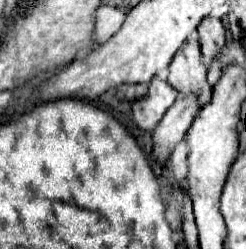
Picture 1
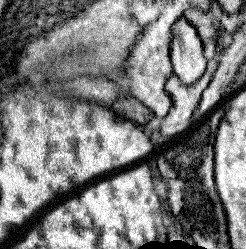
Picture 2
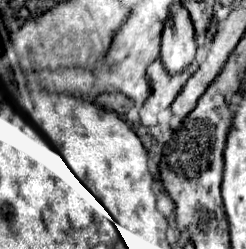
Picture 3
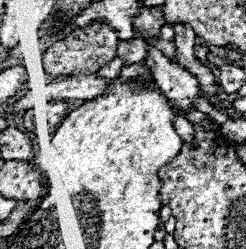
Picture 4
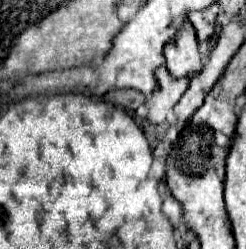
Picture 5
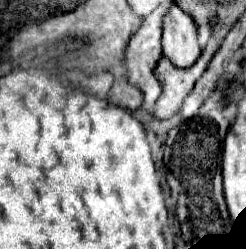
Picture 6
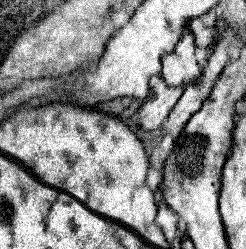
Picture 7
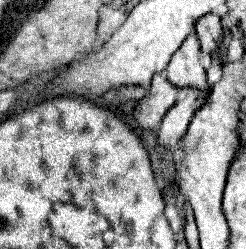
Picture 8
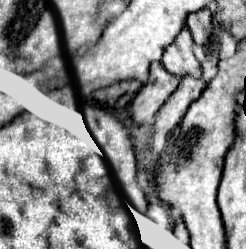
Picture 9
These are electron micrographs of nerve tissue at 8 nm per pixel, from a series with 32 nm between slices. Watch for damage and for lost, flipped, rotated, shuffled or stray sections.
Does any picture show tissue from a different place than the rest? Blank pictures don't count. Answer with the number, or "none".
4

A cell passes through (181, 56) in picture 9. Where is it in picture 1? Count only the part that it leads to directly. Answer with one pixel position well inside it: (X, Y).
(187, 75)

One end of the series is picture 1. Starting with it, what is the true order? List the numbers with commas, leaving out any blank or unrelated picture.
1, 8, 9, 7, 5, 3, 2, 6

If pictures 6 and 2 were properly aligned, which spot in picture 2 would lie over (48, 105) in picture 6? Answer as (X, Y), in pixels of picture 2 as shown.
(55, 117)

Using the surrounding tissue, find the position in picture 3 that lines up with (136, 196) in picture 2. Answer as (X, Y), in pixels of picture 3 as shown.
(140, 211)

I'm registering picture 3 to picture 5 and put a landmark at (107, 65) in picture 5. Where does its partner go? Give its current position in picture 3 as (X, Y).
(100, 66)

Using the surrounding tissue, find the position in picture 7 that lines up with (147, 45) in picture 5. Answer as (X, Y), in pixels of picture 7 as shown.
(143, 51)

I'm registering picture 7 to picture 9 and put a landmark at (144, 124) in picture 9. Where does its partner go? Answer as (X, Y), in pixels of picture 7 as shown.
(150, 132)

